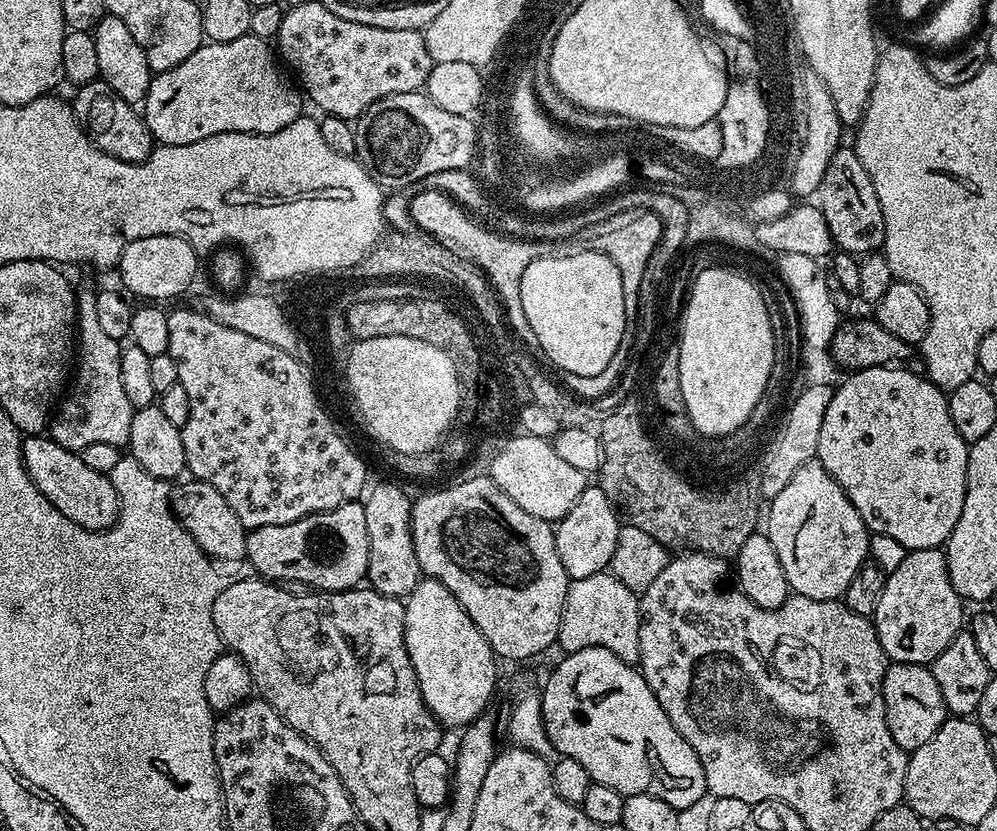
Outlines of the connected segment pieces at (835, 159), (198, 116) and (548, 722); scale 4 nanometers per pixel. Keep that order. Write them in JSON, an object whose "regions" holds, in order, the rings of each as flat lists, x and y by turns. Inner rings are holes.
{"regions":[[[851,147,837,148,830,158,830,166,826,166,826,174,822,174,822,182,818,182,818,190,814,193,814,203,822,218,826,218,833,245,839,251,850,252,859,258,867,252,883,249,886,226,882,206,878,202,874,182,870,182,870,174,866,174,866,166,858,162,858,154]],[[251,33,231,42,206,42,194,54,190,54,185,62,180,62,168,71,157,73,152,78,147,97,142,102,142,115,153,139,161,145,189,145,190,142,228,132,256,135,277,133,291,122,299,120,304,112,303,93,283,71,285,69,275,58,269,41]],[[603,650,570,652,563,658,565,660,549,674,548,685,542,688,540,692,540,705,542,706,542,718,546,726,546,734,550,734,550,742,554,742,554,746,558,749,561,756,574,758,574,762,578,762,584,767,586,774,590,774,590,778,595,783,602,786,610,786,614,790,618,790,618,794,622,794,624,797,633,796,634,794,660,796,662,802,670,802,670,806,674,806,678,810,698,802,698,798,702,795,702,773,698,758,693,756,692,749,685,745,682,734,678,734,674,730,674,726,668,723,666,710,662,710,658,706,658,702,652,699,650,686,645,684,644,677,638,674,637,669,627,664,625,660,615,659,611,652]]]}

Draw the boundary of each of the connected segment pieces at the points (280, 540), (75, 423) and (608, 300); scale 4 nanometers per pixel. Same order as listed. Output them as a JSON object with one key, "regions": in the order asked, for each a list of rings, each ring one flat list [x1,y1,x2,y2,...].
{"regions":[[[353,502,343,504,329,512,319,512,318,514,310,514,306,518,302,518,298,522,286,522,286,526,262,526,261,528,253,528,247,533,248,541,246,542,247,563,252,563,252,568,257,577,263,578,269,582,288,582,284,580,293,580,296,584,309,584,309,589,319,590,321,592,347,592,349,588,355,588,368,575,368,555,370,554,370,542,366,534,366,510,363,503]],[[81,287,77,291,76,322,78,351,74,356,74,379,51,417,51,438,58,442,58,446,73,450,94,446,94,442,110,442,110,446,120,448,127,445,130,438,134,410,130,406,130,398,126,398,126,390,122,390,121,341,110,338,102,331,93,289]],[[583,251,572,252,569,256,545,254,530,262,530,266,526,266,526,274,522,274,522,310,526,310,526,318,534,334,538,334,539,351,544,352,545,358,554,367,560,368,561,373,589,372,600,375,618,350,626,326,622,275,606,254]]]}

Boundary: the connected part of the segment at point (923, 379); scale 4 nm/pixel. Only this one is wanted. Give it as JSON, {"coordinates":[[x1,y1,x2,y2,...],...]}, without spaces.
{"coordinates":[[887,366,866,369,855,369,847,373,845,380,835,385,830,406,826,406,826,418,822,418,822,430,818,434,818,450,815,459,819,460,822,467,842,486,846,498,858,510,862,522,872,534,887,534,890,538,895,538,897,542,902,542,902,546,909,550,926,550,927,548,940,548,947,545,950,534,954,526,958,526,958,518,962,514,962,502,968,489,968,450,969,441,954,430,954,421,950,418,948,409,948,397,941,389,937,388,927,375,919,371,911,372,908,366]]}

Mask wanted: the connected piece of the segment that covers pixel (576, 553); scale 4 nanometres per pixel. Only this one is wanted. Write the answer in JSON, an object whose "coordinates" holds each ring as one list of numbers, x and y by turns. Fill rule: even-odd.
{"coordinates":[[598,486,584,488,578,502,570,506,570,514,562,517,554,528,558,558,562,558,569,581,590,578,590,574,598,574,611,565,621,527,621,517,606,494]]}

